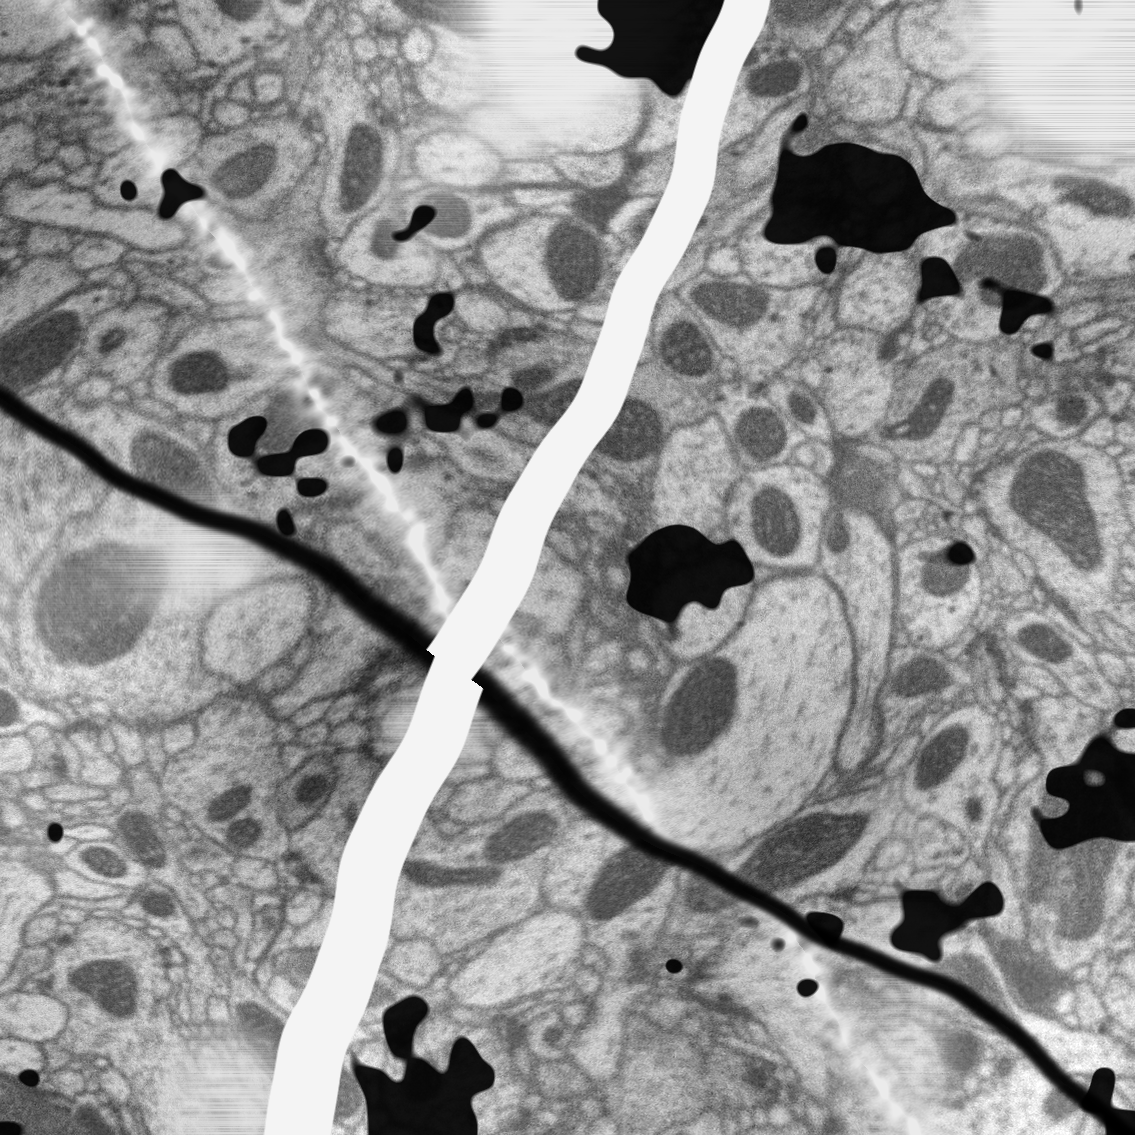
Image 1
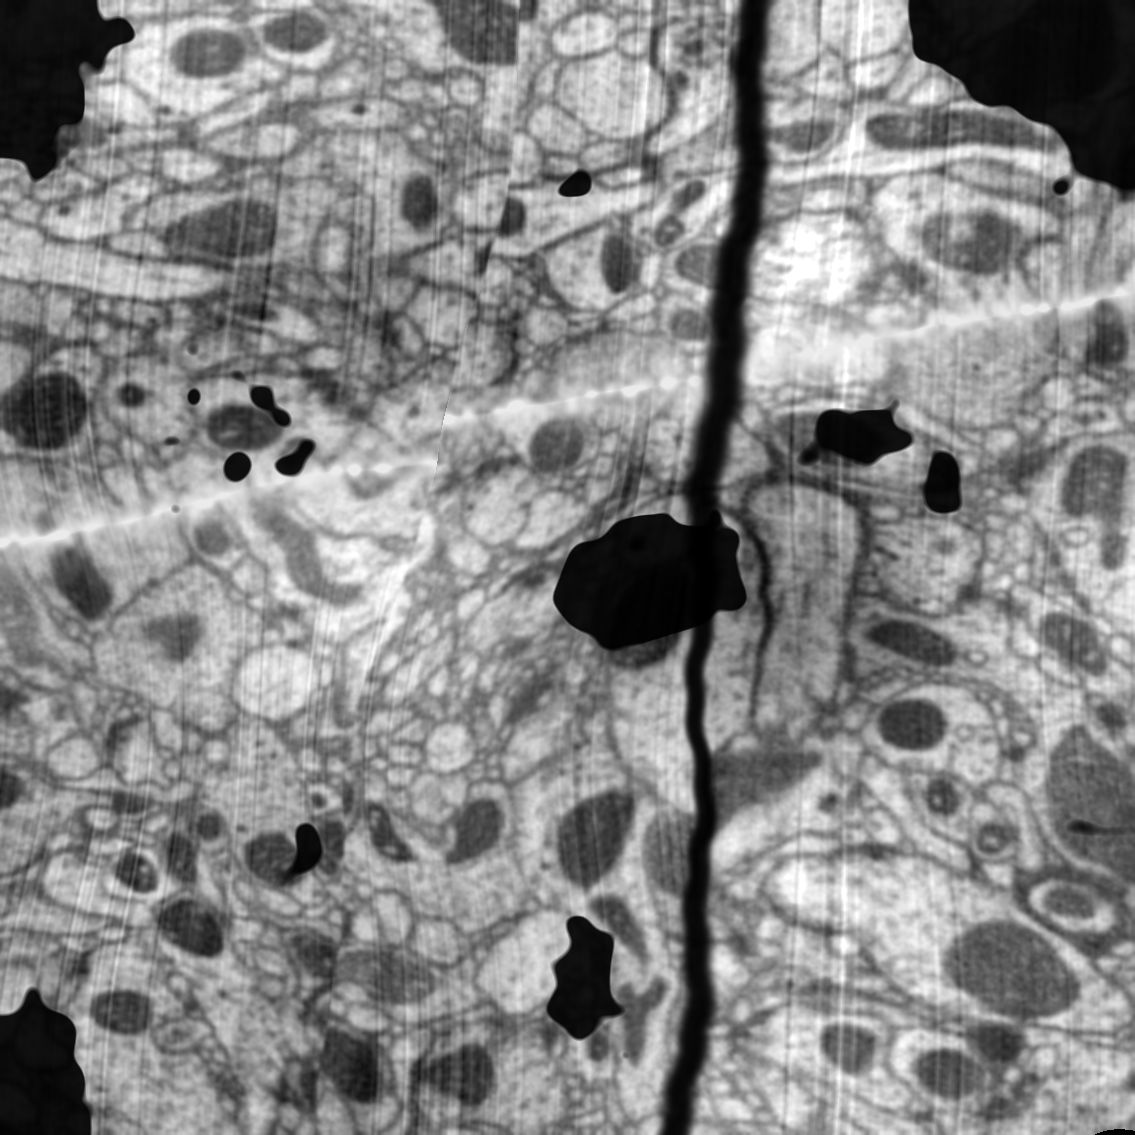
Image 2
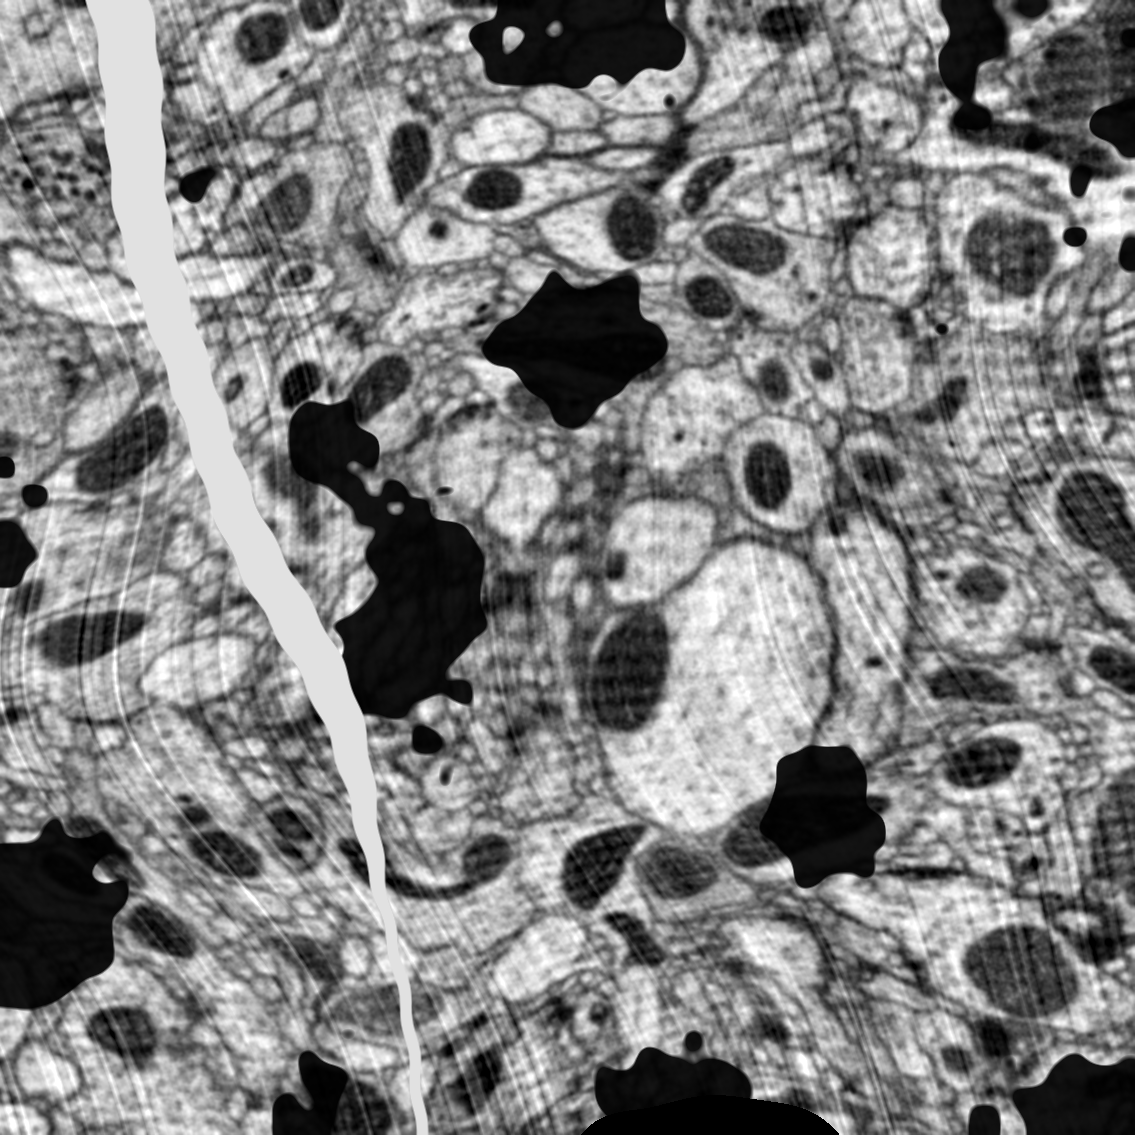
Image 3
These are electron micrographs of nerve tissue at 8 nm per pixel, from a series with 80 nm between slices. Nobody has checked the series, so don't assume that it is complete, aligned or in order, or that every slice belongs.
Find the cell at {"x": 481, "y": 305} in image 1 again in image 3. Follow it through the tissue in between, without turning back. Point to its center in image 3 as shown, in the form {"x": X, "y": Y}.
{"x": 534, "y": 279}

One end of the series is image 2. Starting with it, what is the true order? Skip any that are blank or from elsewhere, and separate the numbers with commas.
2, 3, 1

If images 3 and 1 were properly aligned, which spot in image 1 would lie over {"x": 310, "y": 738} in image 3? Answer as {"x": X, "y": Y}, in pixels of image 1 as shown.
{"x": 368, "y": 688}

